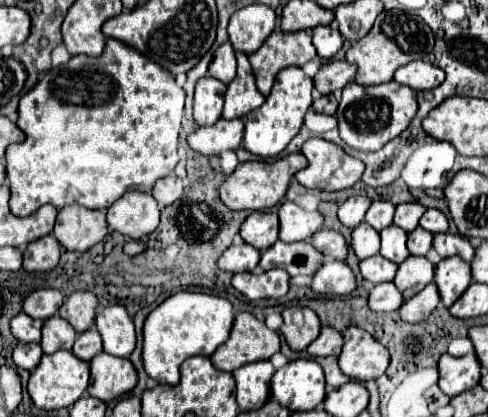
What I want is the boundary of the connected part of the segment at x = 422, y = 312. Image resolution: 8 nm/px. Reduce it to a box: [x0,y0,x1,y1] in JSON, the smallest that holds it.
[400,283,440,323]

